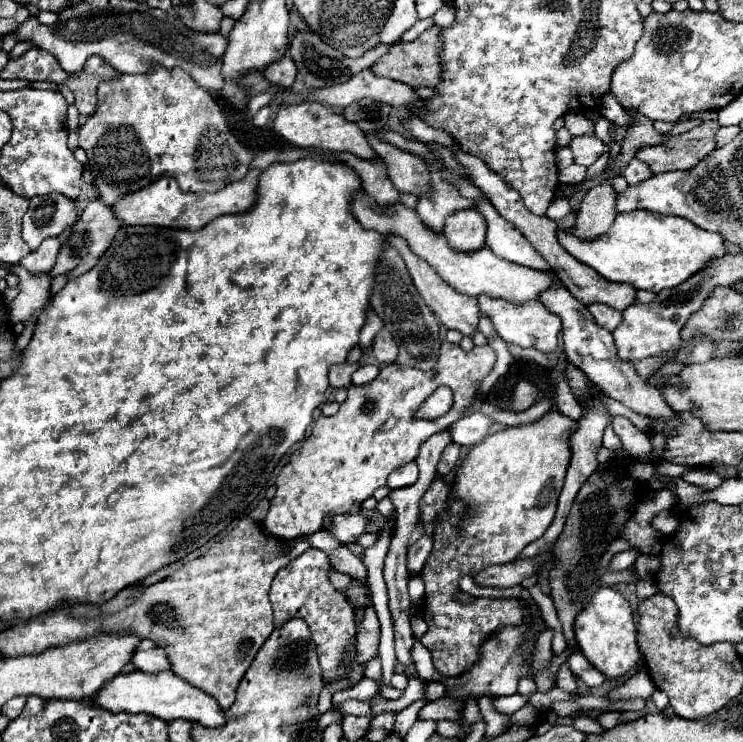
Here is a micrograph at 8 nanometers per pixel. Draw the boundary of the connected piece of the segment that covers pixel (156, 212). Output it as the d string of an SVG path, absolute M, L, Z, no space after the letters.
M249 170L243 180L227 184L227 188L215 192L215 194L185 194L179 190L179 184L175 178L159 178L151 182L147 188L129 192L125 196L119 196L117 202L113 204L115 216L133 226L133 224L143 224L143 226L173 226L173 228L187 228L187 230L199 230L213 218L221 214L237 214L245 212L255 204L255 188L257 188L257 176L259 170Z

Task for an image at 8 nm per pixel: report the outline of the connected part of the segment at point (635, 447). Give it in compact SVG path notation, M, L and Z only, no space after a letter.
M613 416L611 422L615 434L621 438L623 448L631 454L631 456L647 456L647 452L651 452L651 444L649 444L649 436L639 432L627 418L623 416Z

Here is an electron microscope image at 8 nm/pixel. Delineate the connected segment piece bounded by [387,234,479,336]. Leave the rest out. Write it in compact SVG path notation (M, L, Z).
M387 234L387 240L389 240L391 246L399 248L399 254L403 256L403 260L405 260L405 264L407 264L407 270L409 270L413 282L415 282L415 288L417 288L419 294L423 296L425 304L437 314L439 322L441 322L445 328L455 328L455 330L459 330L463 336L475 334L475 332L477 332L477 324L479 324L479 314L477 314L477 308L475 308L475 298L465 296L465 294L459 294L459 292L455 292L449 284L445 284L445 282L439 278L439 274L437 274L425 260L421 260L415 252L411 252L411 248L409 248L409 244L407 244L405 238L395 236L395 234Z

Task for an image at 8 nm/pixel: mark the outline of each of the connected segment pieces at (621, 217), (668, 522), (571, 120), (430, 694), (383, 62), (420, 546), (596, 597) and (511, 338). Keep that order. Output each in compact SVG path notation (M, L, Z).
M631 210L617 214L611 230L595 240L581 240L573 228L557 230L559 244L579 262L597 270L603 278L631 284L637 290L661 292L687 280L695 270L703 268L709 258L727 252L719 234L707 232L679 216L659 216L655 212Z
M665 510L665 512L659 512L657 516L653 516L651 526L669 536L669 532L675 532L675 528L679 528L679 520L669 510Z
M569 112L565 114L565 128L571 132L571 136L581 136L581 134L593 134L595 124L587 120L581 112Z
M431 682L431 684L427 684L425 700L435 700L435 698L441 698L445 694L447 694L447 690L445 690L445 686L441 682Z
M431 26L429 30L425 30L419 38L415 38L413 42L401 42L395 44L387 54L383 54L375 66L371 68L371 72L375 76L383 76L383 78L391 78L397 82L405 82L413 88L435 88L435 84L441 82L441 74L443 74L443 64L439 62L439 50L443 48L443 38L441 38L441 28L439 26Z
M423 534L411 548L409 548L409 556L407 556L407 568L411 574L419 574L423 564L427 562L429 558L429 552L431 552L431 546L433 546L433 538Z
M599 588L575 618L575 638L583 656L587 656L589 662L607 678L619 678L639 664L641 656L635 636L637 630L633 622L633 610L625 596L613 588Z
M477 296L479 312L497 328L497 334L507 344L519 344L521 348L535 348L541 352L553 352L557 348L557 338L561 330L561 320L553 312L549 312L543 304L527 304L527 308L515 308L515 304L507 304L505 300L491 300L489 296Z

